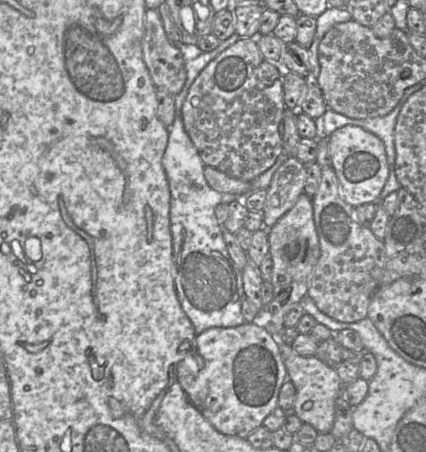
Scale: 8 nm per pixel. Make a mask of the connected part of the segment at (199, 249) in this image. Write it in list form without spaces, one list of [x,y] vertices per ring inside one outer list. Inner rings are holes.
[[[234,33],[228,39],[220,41],[220,44],[214,50],[203,52],[198,57],[185,61],[186,81],[181,92],[174,96],[175,119],[173,124],[168,127],[168,143],[162,157],[162,165],[170,189],[170,224],[173,240],[172,266],[174,291],[183,311],[193,326],[195,335],[212,327],[229,328],[245,323],[242,314],[242,302],[245,299],[242,270],[236,266],[228,253],[223,235],[224,228],[223,225],[218,222],[215,214],[215,208],[218,204],[229,204],[239,198],[243,199],[244,196],[217,192],[208,185],[204,176],[205,164],[203,163],[196,146],[184,128],[182,106],[191,85],[200,72],[219,54],[242,38],[244,37]]]

